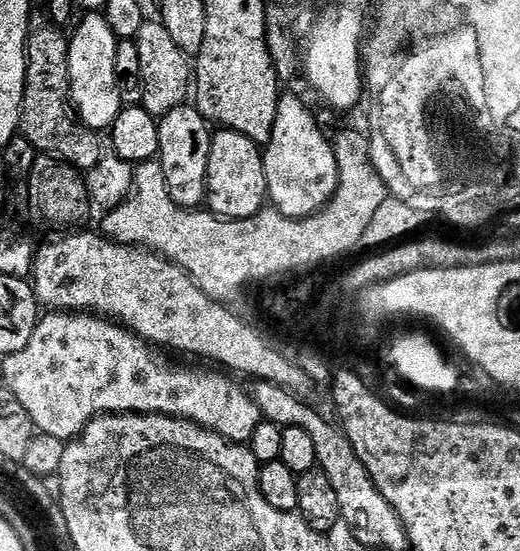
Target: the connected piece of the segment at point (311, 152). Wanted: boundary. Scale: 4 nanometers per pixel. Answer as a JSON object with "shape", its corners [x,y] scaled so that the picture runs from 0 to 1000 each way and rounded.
{"shape":[[[556,171],[542,178],[540,189],[533,192],[525,240],[506,279],[510,283],[510,327],[517,345],[517,361],[523,374],[540,388],[562,397],[588,397],[594,390],[610,388],[646,350],[652,307],[644,292],[635,247],[625,247],[623,234],[610,225],[608,212],[594,203],[594,194],[583,181],[569,180],[567,174]]]}

